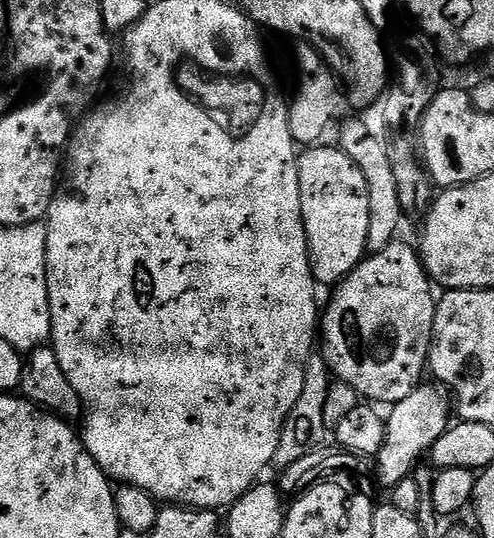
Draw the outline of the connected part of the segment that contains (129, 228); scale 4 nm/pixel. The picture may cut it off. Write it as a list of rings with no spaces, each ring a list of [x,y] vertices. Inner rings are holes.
[[[143,61],[143,75],[138,75],[138,77],[130,77],[130,79],[129,79],[129,82],[130,82],[130,83],[143,83],[143,91],[126,91],[126,89],[123,89],[123,90],[120,90],[120,95],[119,95],[119,96],[117,96],[117,97],[116,97],[116,99],[111,99],[111,100],[109,100],[109,101],[108,101],[108,103],[103,103],[103,104],[101,104],[101,105],[100,105],[100,107],[95,107],[95,108],[93,108],[93,109],[92,109],[92,111],[91,111],[91,112],[89,112],[89,113],[88,113],[88,115],[87,115],[87,116],[85,116],[85,117],[84,117],[84,119],[83,119],[83,120],[81,120],[81,121],[80,121],[80,123],[79,123],[79,124],[77,124],[77,125],[76,125],[76,123],[75,123],[75,124],[74,124],[74,127],[73,127],[73,130],[72,130],[72,131],[71,131],[71,132],[70,132],[70,138],[69,138],[69,139],[68,139],[68,140],[67,140],[67,142],[66,142],[66,144],[65,144],[65,152],[66,152],[66,151],[67,151],[67,164],[65,164],[65,162],[64,162],[64,163],[63,163],[63,164],[62,164],[62,167],[61,167],[61,182],[60,182],[60,183],[59,183],[59,184],[58,184],[58,187],[57,187],[57,190],[56,190],[56,192],[55,192],[55,194],[54,194],[54,196],[53,196],[53,198],[52,198],[52,200],[51,200],[51,202],[50,202],[50,203],[48,203],[48,205],[47,205],[47,213],[46,213],[46,216],[45,216],[45,226],[46,226],[46,229],[47,229],[47,296],[48,296],[48,297],[49,297],[49,309],[50,309],[50,310],[51,310],[51,338],[50,338],[50,340],[49,340],[49,343],[50,343],[50,346],[51,346],[51,347],[52,347],[52,348],[53,348],[53,350],[54,350],[54,353],[55,353],[55,356],[56,356],[56,357],[57,357],[57,361],[61,361],[61,373],[65,373],[65,377],[69,377],[69,385],[73,385],[73,389],[74,389],[74,390],[75,390],[75,398],[76,398],[76,400],[78,400],[78,402],[79,402],[79,403],[80,403],[80,404],[81,404],[81,411],[82,411],[82,407],[83,407],[83,411],[84,411],[84,413],[85,413],[85,414],[87,414],[87,416],[85,416],[85,417],[84,417],[84,419],[83,419],[83,431],[82,431],[82,427],[81,427],[81,438],[82,438],[82,441],[83,441],[83,446],[84,446],[84,447],[86,447],[86,448],[87,448],[87,451],[88,451],[88,453],[90,453],[90,455],[91,455],[91,456],[92,456],[92,457],[93,457],[93,461],[97,461],[97,465],[98,465],[98,466],[99,466],[99,467],[100,467],[100,469],[102,469],[102,470],[103,470],[103,471],[104,471],[104,472],[105,472],[105,474],[107,474],[107,476],[109,476],[109,477],[110,477],[110,478],[111,478],[111,479],[112,479],[112,480],[115,480],[115,481],[118,481],[118,482],[119,482],[119,483],[128,483],[128,484],[129,484],[129,485],[133,485],[133,486],[134,486],[134,487],[140,487],[140,488],[141,488],[141,489],[145,489],[145,490],[146,490],[146,491],[148,491],[148,492],[149,492],[149,493],[150,493],[150,494],[151,494],[151,495],[152,495],[152,497],[153,497],[153,498],[155,498],[155,500],[156,500],[156,501],[166,501],[166,502],[167,502],[167,503],[168,503],[168,504],[171,504],[171,505],[186,505],[186,506],[189,506],[189,507],[193,507],[193,508],[196,508],[196,509],[225,509],[225,508],[227,508],[227,507],[229,507],[229,506],[230,506],[230,505],[231,505],[231,503],[233,503],[233,502],[235,502],[235,501],[236,501],[236,500],[238,500],[238,499],[239,499],[239,498],[240,498],[240,496],[242,496],[242,495],[243,495],[243,494],[244,494],[244,492],[246,492],[246,491],[248,491],[248,489],[249,489],[249,488],[250,488],[250,487],[253,487],[253,486],[256,486],[256,483],[257,483],[257,480],[258,480],[258,479],[259,479],[259,478],[260,478],[260,476],[259,476],[259,477],[258,477],[258,475],[259,475],[259,474],[261,474],[261,473],[262,473],[262,471],[263,471],[263,470],[265,470],[265,469],[266,469],[266,467],[267,467],[267,466],[269,466],[269,465],[270,465],[270,466],[272,466],[272,463],[273,463],[273,460],[274,460],[274,457],[275,457],[275,450],[276,450],[276,449],[277,449],[277,445],[278,445],[278,444],[279,444],[279,434],[280,434],[280,433],[281,433],[281,429],[282,429],[282,428],[283,428],[283,423],[284,423],[284,421],[285,421],[285,420],[286,420],[286,419],[287,419],[287,415],[288,415],[288,414],[289,414],[289,412],[290,412],[290,411],[291,411],[291,407],[292,407],[292,406],[293,406],[293,405],[294,405],[294,404],[295,404],[295,402],[297,402],[297,401],[298,401],[298,399],[299,399],[299,392],[300,392],[300,390],[301,390],[301,380],[302,380],[302,379],[303,379],[303,378],[304,378],[304,375],[305,375],[305,366],[304,366],[304,367],[303,367],[303,358],[305,358],[305,357],[306,357],[306,355],[307,355],[307,353],[308,353],[308,352],[309,352],[309,351],[310,351],[310,349],[311,349],[311,341],[312,341],[312,340],[313,340],[313,339],[314,339],[314,337],[315,337],[315,340],[316,340],[316,337],[317,337],[317,311],[316,311],[316,315],[315,315],[315,287],[316,287],[316,288],[317,288],[317,280],[316,280],[316,278],[315,278],[315,274],[314,274],[314,273],[312,273],[312,272],[311,272],[311,258],[310,258],[310,257],[309,257],[309,253],[308,253],[308,252],[307,252],[307,238],[306,238],[306,237],[305,237],[305,225],[304,225],[304,224],[303,224],[303,214],[302,214],[302,213],[301,213],[301,193],[300,193],[300,192],[299,192],[299,164],[298,164],[298,162],[297,162],[297,144],[296,144],[296,142],[295,142],[295,138],[293,138],[293,136],[291,136],[291,130],[290,130],[290,129],[289,129],[289,121],[288,121],[288,120],[287,120],[287,107],[286,107],[286,106],[284,106],[284,107],[269,107],[269,103],[273,103],[273,101],[259,101],[259,103],[253,103],[253,105],[251,105],[251,107],[243,107],[243,103],[241,103],[241,107],[213,107],[213,105],[207,105],[207,103],[205,103],[205,101],[203,101],[203,99],[201,99],[201,95],[199,95],[199,93],[197,93],[197,89],[195,89],[195,87],[193,87],[193,85],[189,85],[189,83],[167,83],[167,101],[147,101],[147,99],[151,99],[151,91],[155,91],[155,69],[159,69],[159,61]]]

